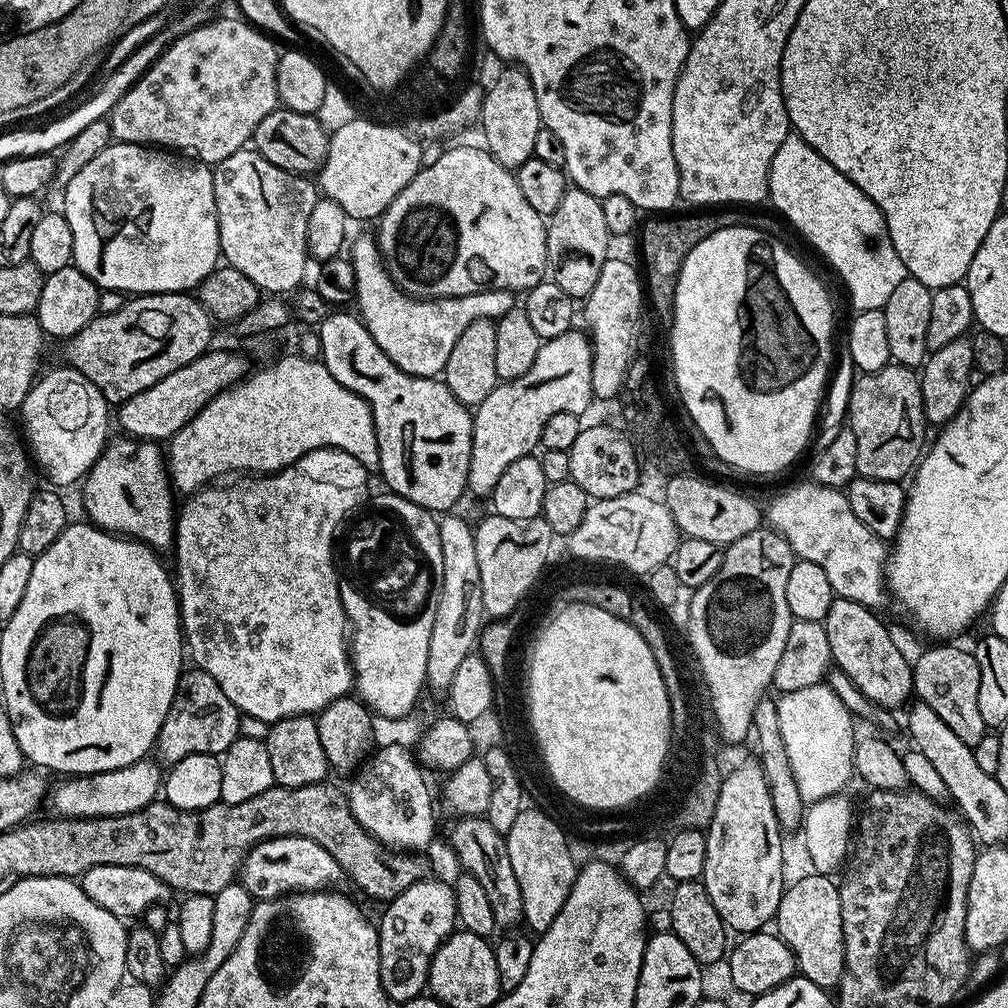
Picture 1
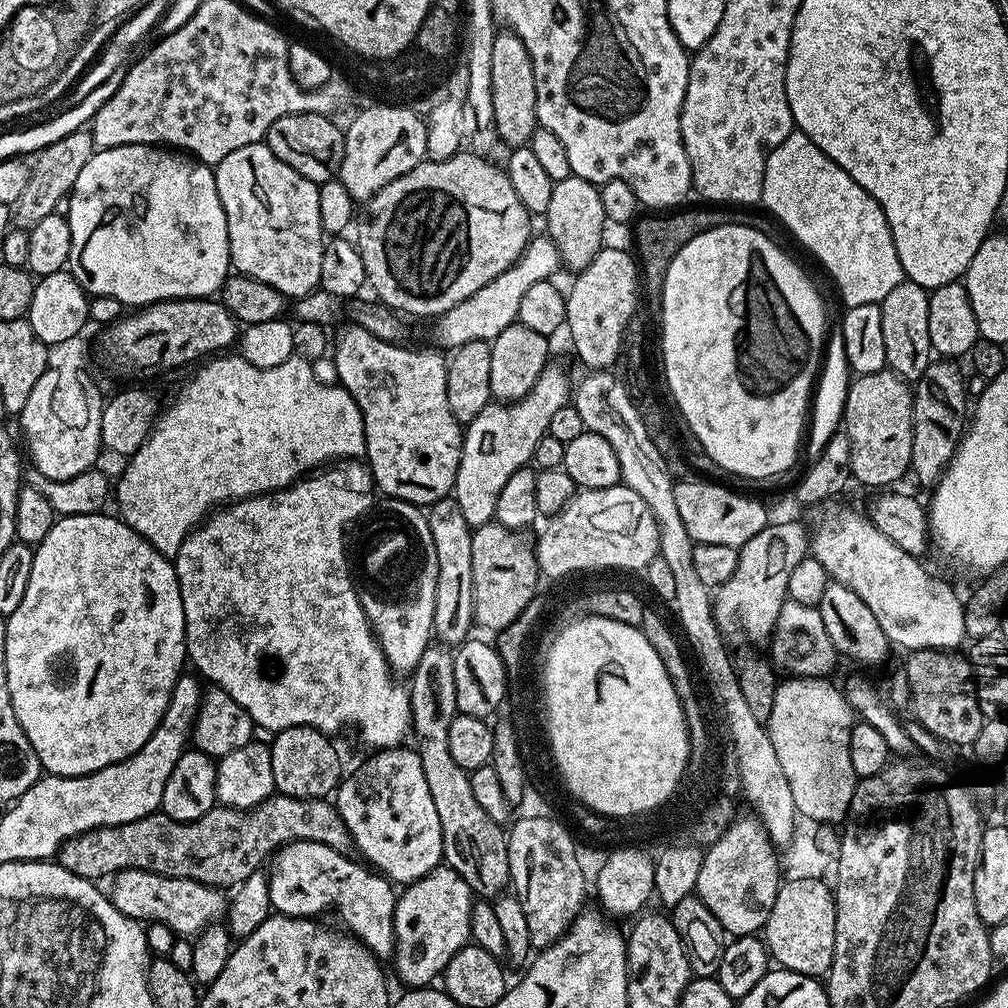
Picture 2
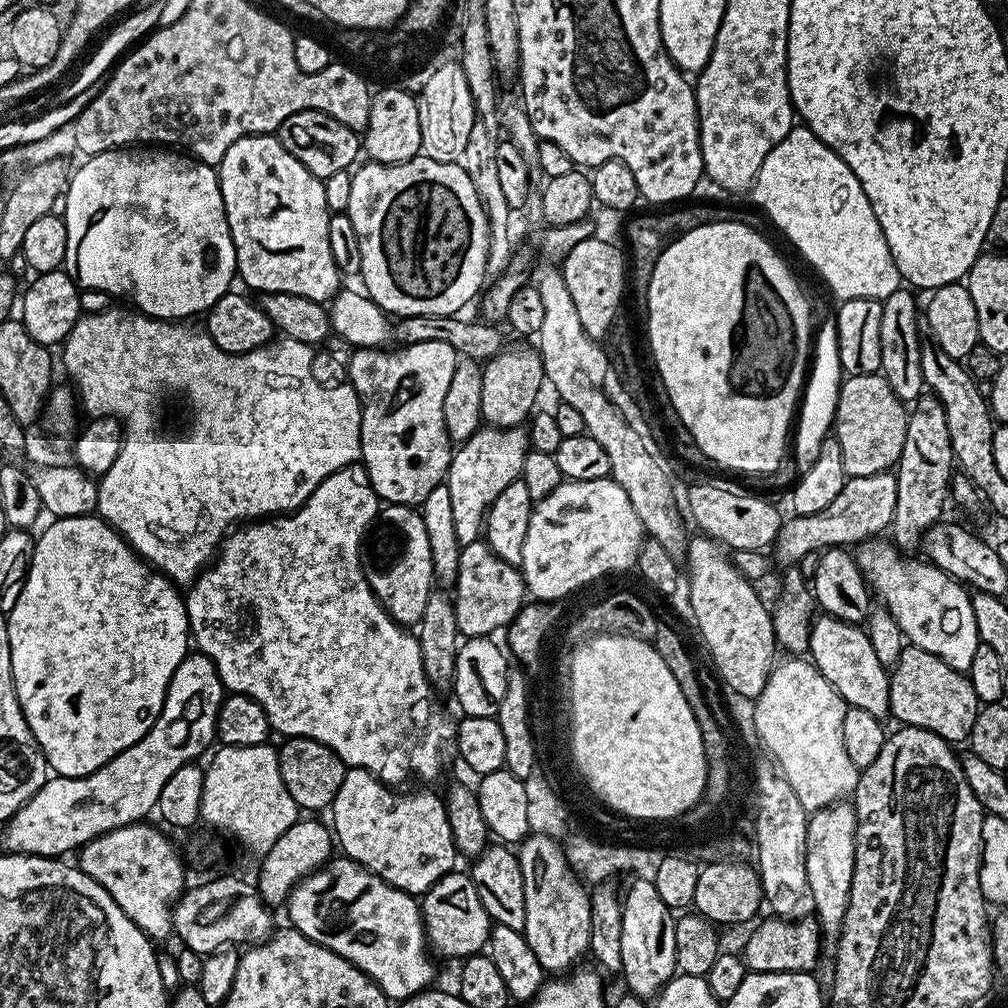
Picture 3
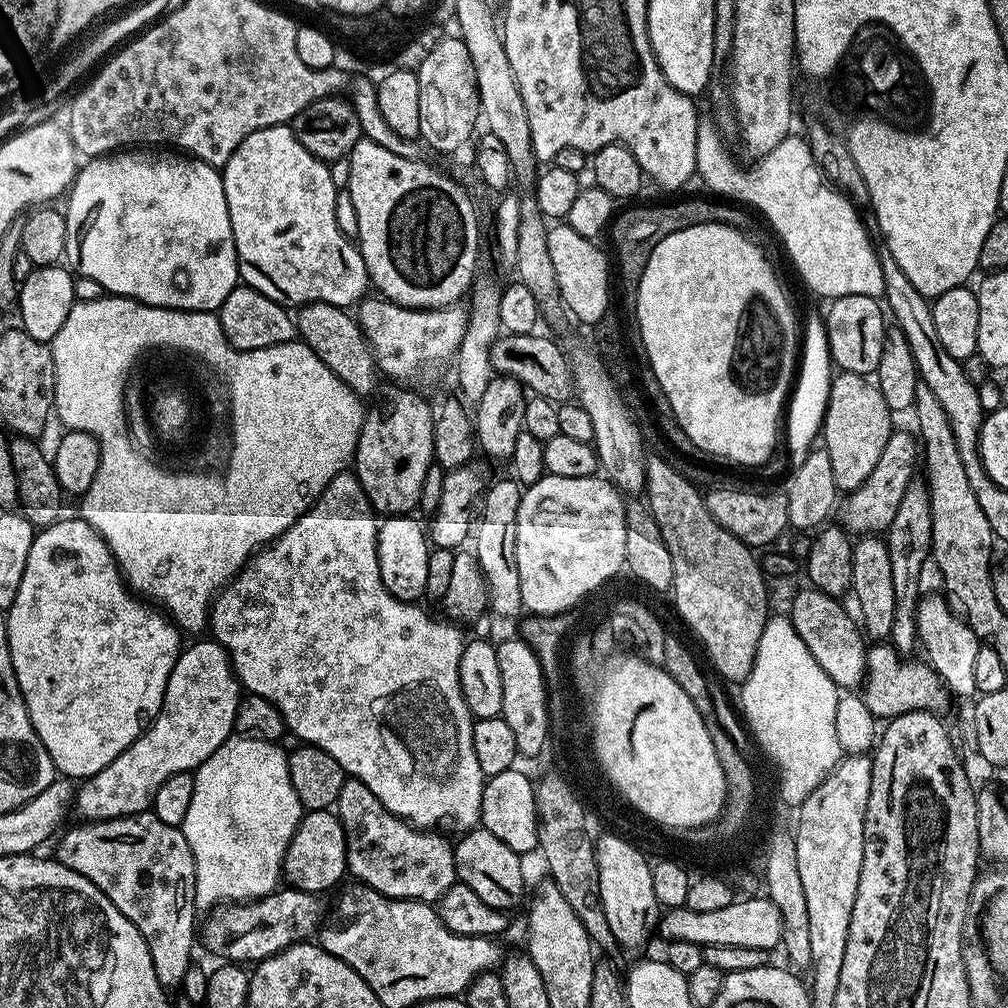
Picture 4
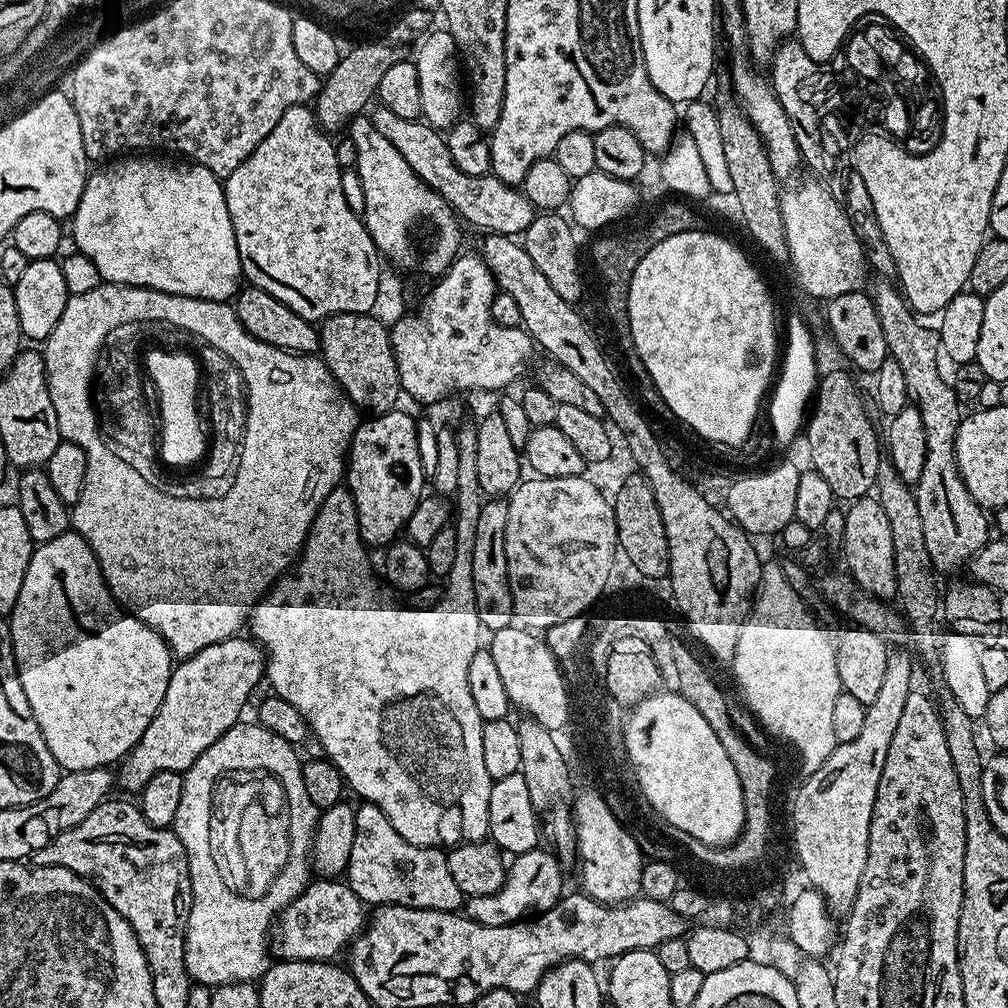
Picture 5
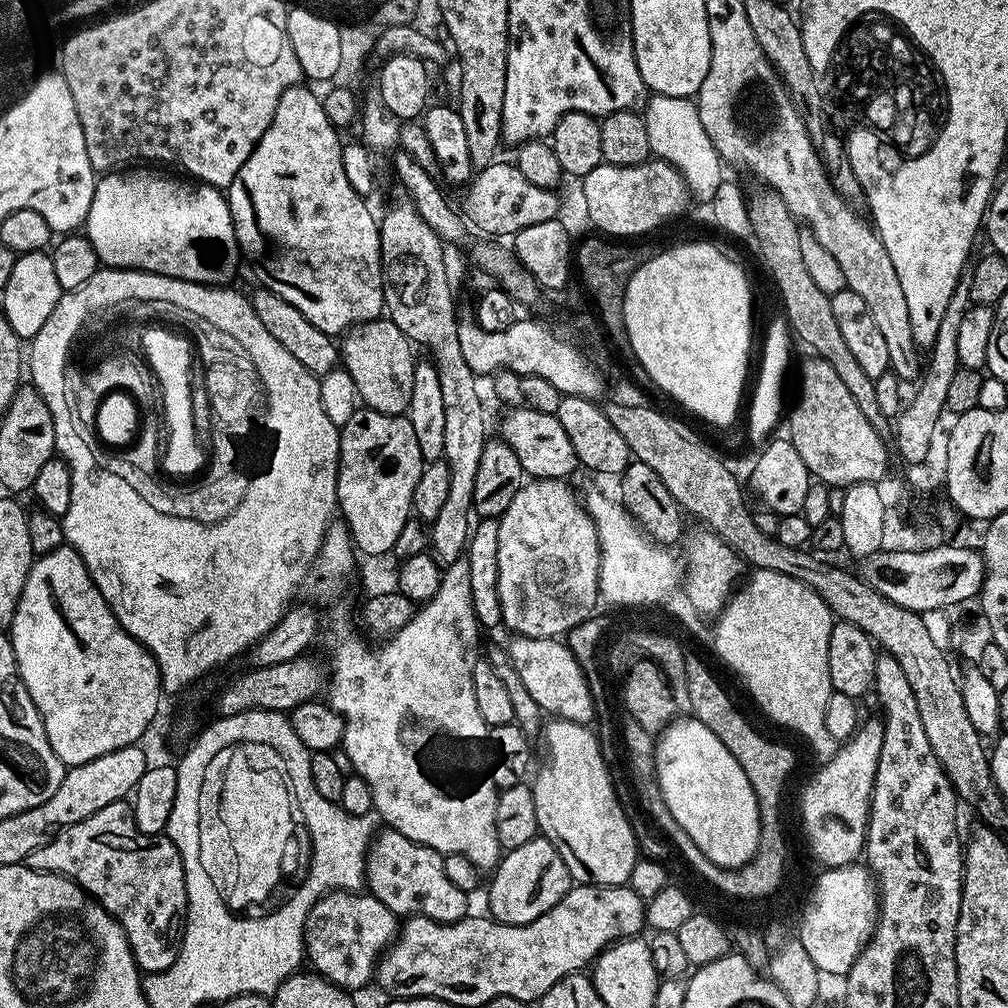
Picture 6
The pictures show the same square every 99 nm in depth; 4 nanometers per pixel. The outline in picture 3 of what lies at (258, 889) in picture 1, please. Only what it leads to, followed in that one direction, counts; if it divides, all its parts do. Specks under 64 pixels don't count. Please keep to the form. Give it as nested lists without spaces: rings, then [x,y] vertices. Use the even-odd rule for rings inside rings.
[[[333,858],[323,868],[299,880],[288,896],[287,908],[287,923],[291,927],[306,938],[318,942],[318,946],[326,946],[326,950],[334,950],[334,954],[346,958],[355,968],[366,973],[380,987],[382,994],[388,997],[389,1001],[409,1000],[411,996],[425,991],[431,985],[428,983],[436,976],[417,897],[390,886],[361,864],[355,864],[353,860]]]

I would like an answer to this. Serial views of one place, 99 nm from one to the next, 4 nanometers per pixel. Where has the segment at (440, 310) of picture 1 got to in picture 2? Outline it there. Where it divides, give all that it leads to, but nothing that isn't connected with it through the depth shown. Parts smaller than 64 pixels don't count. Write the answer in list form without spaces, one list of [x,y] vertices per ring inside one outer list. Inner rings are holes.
[[[539,234],[529,239],[523,254],[503,271],[493,282],[488,282],[482,289],[475,291],[470,298],[463,299],[455,307],[441,315],[435,324],[436,340],[439,347],[454,350],[466,342],[486,340],[491,341],[507,326],[517,321],[519,303],[523,295],[534,283],[549,280],[554,272],[561,269],[560,255],[547,235]]]

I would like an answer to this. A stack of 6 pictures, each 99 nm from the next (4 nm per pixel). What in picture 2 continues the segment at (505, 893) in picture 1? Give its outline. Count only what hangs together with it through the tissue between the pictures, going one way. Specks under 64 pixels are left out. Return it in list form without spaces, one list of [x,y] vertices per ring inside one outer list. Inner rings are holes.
[[[438,642],[428,645],[418,660],[418,666],[413,668],[408,684],[411,698],[412,734],[419,743],[416,751],[422,759],[422,770],[425,771],[426,786],[429,787],[430,796],[437,807],[438,820],[442,822],[443,852],[445,863],[472,888],[473,893],[487,900],[494,900],[501,895],[511,881],[509,874],[509,852],[505,829],[494,822],[482,809],[474,796],[471,775],[464,768],[458,766],[450,754],[449,728],[450,722],[458,715],[457,694],[454,687],[454,654],[453,651]]]

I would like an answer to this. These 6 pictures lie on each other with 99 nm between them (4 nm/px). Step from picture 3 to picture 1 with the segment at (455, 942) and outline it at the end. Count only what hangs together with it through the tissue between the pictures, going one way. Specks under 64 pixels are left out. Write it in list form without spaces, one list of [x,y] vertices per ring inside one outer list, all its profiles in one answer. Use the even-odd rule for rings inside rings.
[[[425,878],[414,882],[398,898],[387,901],[383,905],[384,913],[378,919],[378,931],[380,934],[380,977],[382,978],[382,990],[388,995],[393,1005],[403,1006],[408,1000],[421,995],[427,989],[428,975],[434,954],[442,946],[442,942],[452,935],[457,927],[456,919],[456,895],[452,884],[443,884],[440,880]]]

